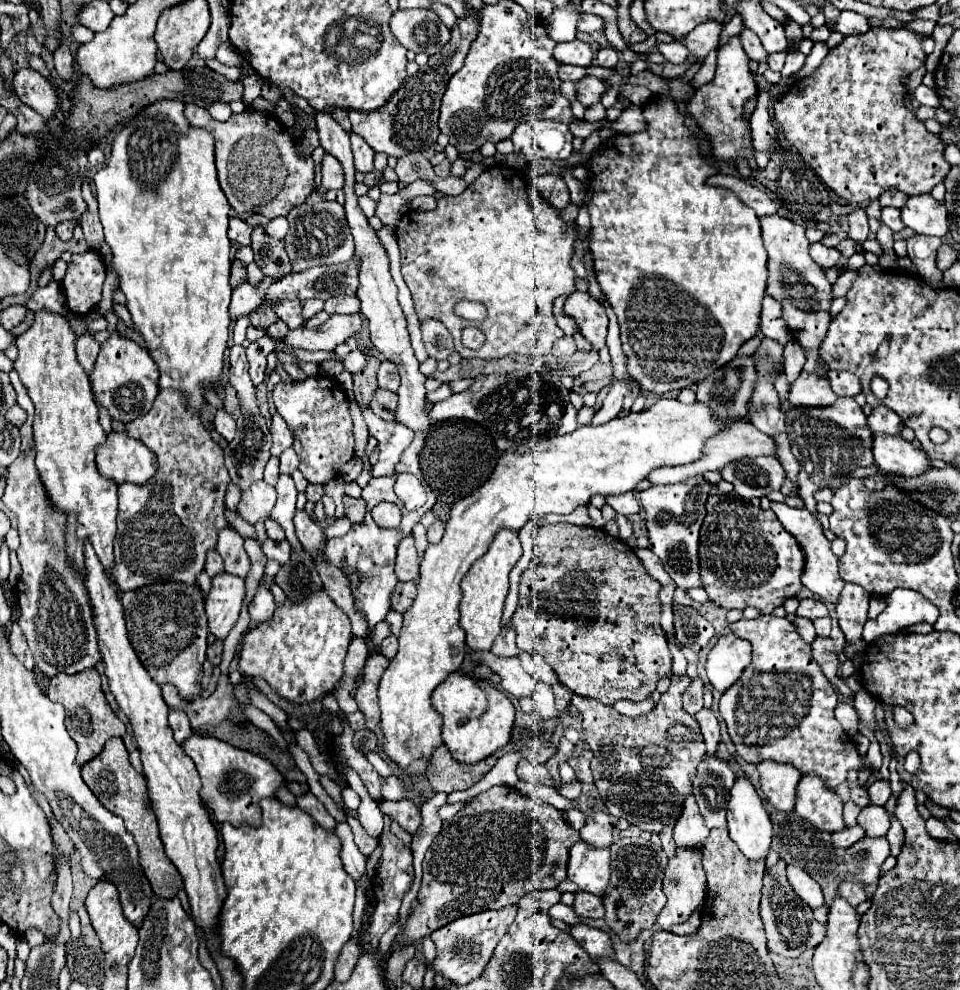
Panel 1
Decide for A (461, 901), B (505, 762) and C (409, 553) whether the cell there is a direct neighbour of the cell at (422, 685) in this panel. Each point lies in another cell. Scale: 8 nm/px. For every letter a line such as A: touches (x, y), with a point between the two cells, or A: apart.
A: apart
B: apart
C: touches (419, 570)

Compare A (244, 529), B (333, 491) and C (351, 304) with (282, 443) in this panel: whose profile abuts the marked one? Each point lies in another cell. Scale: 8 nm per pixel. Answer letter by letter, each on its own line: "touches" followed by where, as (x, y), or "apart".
A: apart
B: apart
C: apart

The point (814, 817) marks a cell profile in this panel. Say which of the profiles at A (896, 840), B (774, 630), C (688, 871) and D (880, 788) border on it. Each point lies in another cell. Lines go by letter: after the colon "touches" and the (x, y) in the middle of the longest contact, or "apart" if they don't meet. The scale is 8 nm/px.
A: apart
B: touches (821, 779)
C: apart
D: apart

